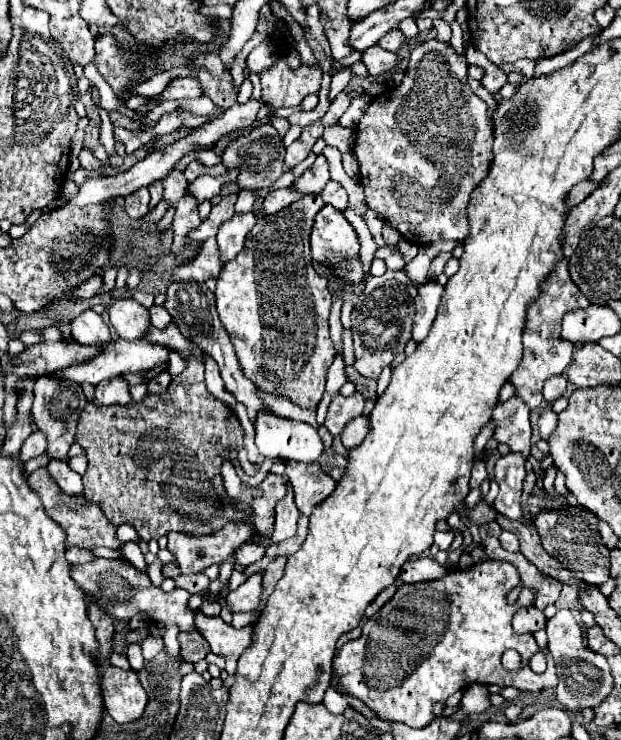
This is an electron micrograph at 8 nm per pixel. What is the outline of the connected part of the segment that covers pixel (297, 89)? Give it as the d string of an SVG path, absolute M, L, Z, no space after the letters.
M281 43L281 57L277 65L271 65L259 73L263 87L263 103L269 109L297 107L307 95L317 93L321 87L323 71L307 63L301 63L299 69L291 69L287 63L287 49L289 43Z

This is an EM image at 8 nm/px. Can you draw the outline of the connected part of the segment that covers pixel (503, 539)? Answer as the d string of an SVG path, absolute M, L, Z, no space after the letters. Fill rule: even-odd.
M501 531L499 543L501 543L501 547L503 547L505 551L513 551L513 553L519 551L519 539L517 539L517 535L511 533L511 531Z

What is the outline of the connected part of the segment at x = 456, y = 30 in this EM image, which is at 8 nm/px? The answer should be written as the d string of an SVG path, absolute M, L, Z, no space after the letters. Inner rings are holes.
M454 20L450 24L450 27L451 27L451 31L452 31L452 35L451 35L451 39L450 39L451 45L453 45L453 47L455 47L455 50L457 51L457 53L461 53L461 55L466 55L466 48L464 45L463 31L461 28L461 25L459 24L459 22Z

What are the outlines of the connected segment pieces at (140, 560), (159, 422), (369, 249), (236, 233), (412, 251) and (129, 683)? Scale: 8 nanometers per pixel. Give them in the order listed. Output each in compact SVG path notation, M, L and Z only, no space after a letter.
M125 542L121 546L121 553L125 559L129 559L128 561L134 566L137 567L140 571L147 570L147 564L145 562L145 557L140 550L138 544L134 542Z
M185 371L181 377L175 377L169 393L149 395L141 403L129 403L125 407L109 405L109 407L93 407L93 401L85 405L81 411L77 425L77 443L85 449L89 467L83 475L85 499L99 505L101 511L115 527L123 523L131 523L137 529L137 535L145 541L159 539L171 531L181 531L189 535L209 535L225 527L227 521L245 521L253 527L253 539L257 545L265 543L273 535L275 527L275 505L287 495L287 479L283 475L269 473L265 481L259 485L261 495L253 499L251 511L245 513L229 503L221 503L217 497L225 497L221 485L221 463L229 459L231 449L243 447L243 427L237 415L219 399L215 399L193 375L193 383Z
M351 209L345 211L345 217L347 221L355 227L355 231L359 233L359 239L361 239L361 261L365 263L365 269L369 273L369 267L371 267L371 261L375 257L375 251L377 251L377 243L373 241L373 235L369 231L369 227L365 225L365 221Z
M245 213L245 215L237 215L223 223L219 227L219 233L217 233L217 243L219 243L219 255L221 255L221 263L225 265L227 261L235 259L241 249L243 249L243 243L245 243L245 237L247 233L253 229L255 225L255 215L253 213Z
M402 239L397 247L399 251L402 253L404 260L406 263L410 262L413 257L415 257L418 253L419 246L411 241L407 241Z
M113 665L107 667L103 671L101 689L105 709L117 723L139 719L149 703L149 695L145 695L145 689L137 679L137 671L133 669L121 669Z

